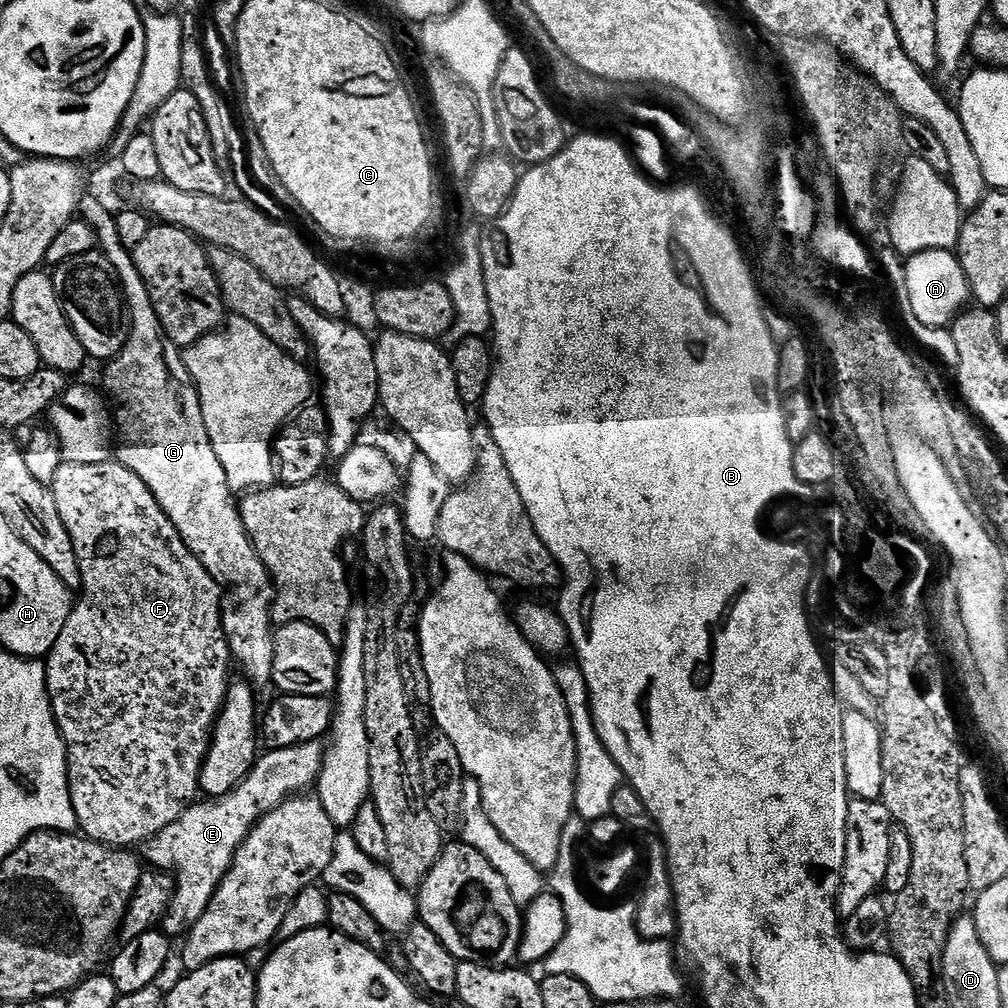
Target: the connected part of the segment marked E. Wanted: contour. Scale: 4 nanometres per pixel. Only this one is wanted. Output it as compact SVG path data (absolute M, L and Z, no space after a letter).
M311 740L289 748L274 748L253 764L248 776L232 792L209 799L208 804L194 802L166 830L154 834L142 845L142 856L153 869L171 872L176 877L176 893L162 921L165 936L183 937L199 922L206 906L214 898L222 878L232 869L238 850L252 828L268 812L285 800L309 791L320 779L324 768L325 745Z

